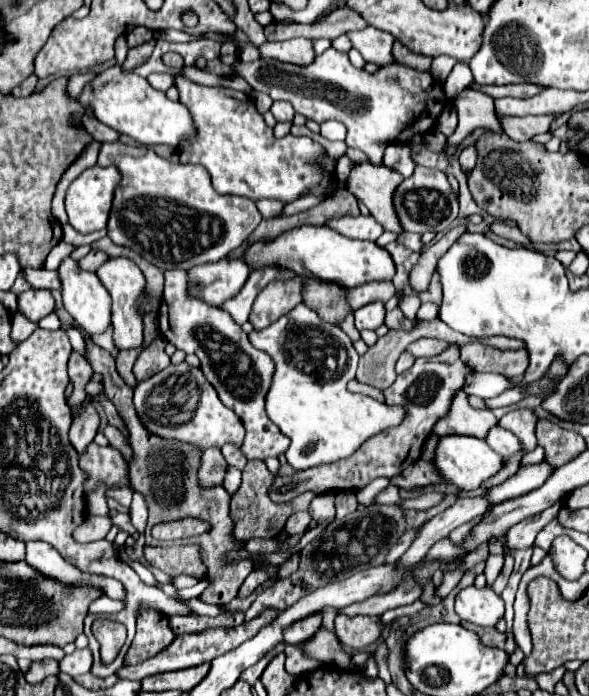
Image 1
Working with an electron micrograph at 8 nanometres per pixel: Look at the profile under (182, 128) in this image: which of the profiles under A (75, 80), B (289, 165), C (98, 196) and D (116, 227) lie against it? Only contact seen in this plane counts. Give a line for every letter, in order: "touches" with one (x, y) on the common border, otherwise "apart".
A: touches (87, 83)
B: touches (192, 122)
C: apart
D: touches (146, 145)

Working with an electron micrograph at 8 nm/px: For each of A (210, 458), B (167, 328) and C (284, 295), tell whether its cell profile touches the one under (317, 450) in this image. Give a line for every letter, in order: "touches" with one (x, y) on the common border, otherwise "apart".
A: apart
B: touches (268, 391)
C: touches (279, 317)

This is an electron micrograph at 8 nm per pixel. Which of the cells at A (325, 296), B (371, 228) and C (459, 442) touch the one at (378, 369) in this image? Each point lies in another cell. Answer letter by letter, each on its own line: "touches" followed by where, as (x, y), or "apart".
A: apart
B: apart
C: apart

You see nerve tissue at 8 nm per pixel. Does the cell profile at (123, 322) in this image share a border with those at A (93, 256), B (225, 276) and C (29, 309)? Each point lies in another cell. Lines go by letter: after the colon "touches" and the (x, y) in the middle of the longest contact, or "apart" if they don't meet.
A: touches (101, 264)
B: apart
C: apart

